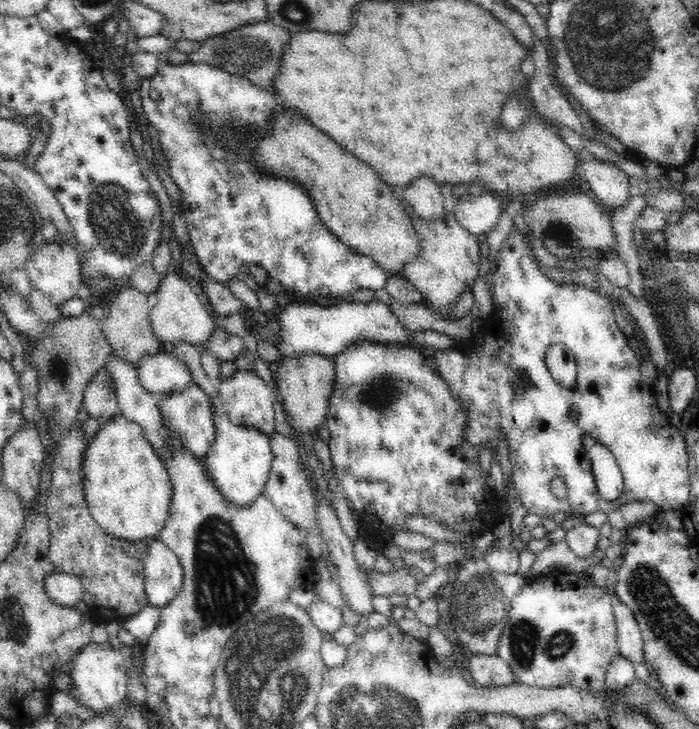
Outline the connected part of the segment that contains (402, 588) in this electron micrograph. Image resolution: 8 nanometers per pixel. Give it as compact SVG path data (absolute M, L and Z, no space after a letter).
M372 569L370 570L371 580L370 593L372 598L375 596L391 596L400 594L400 596L414 596L418 581L406 571L406 569L394 569L387 573L379 573Z

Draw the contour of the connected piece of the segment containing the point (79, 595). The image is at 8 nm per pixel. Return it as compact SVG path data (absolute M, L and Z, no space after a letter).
M54 572L46 578L46 589L52 601L65 607L83 600L83 583L74 575Z

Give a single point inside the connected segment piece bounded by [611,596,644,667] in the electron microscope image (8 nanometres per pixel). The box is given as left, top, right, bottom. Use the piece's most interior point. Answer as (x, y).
(628, 634)

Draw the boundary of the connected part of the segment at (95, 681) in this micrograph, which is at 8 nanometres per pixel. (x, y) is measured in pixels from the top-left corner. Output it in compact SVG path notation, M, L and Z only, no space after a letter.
M90 642L80 650L74 660L74 673L71 674L70 690L68 694L78 699L80 706L88 706L92 710L104 711L122 702L127 696L126 685L127 659L107 642Z

